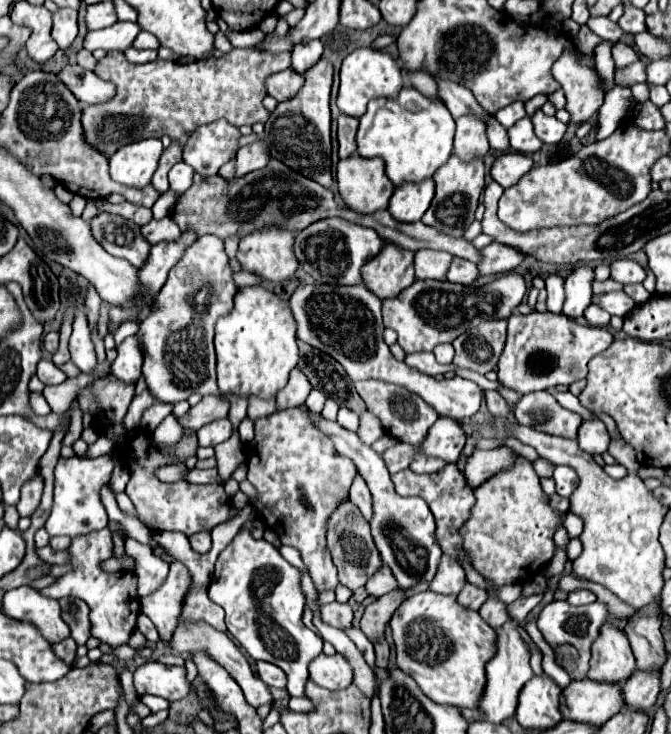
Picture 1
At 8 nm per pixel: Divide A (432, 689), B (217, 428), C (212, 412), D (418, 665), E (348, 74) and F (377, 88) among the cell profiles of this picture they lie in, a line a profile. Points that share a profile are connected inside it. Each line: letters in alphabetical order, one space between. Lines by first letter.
A D
B
C
E F

